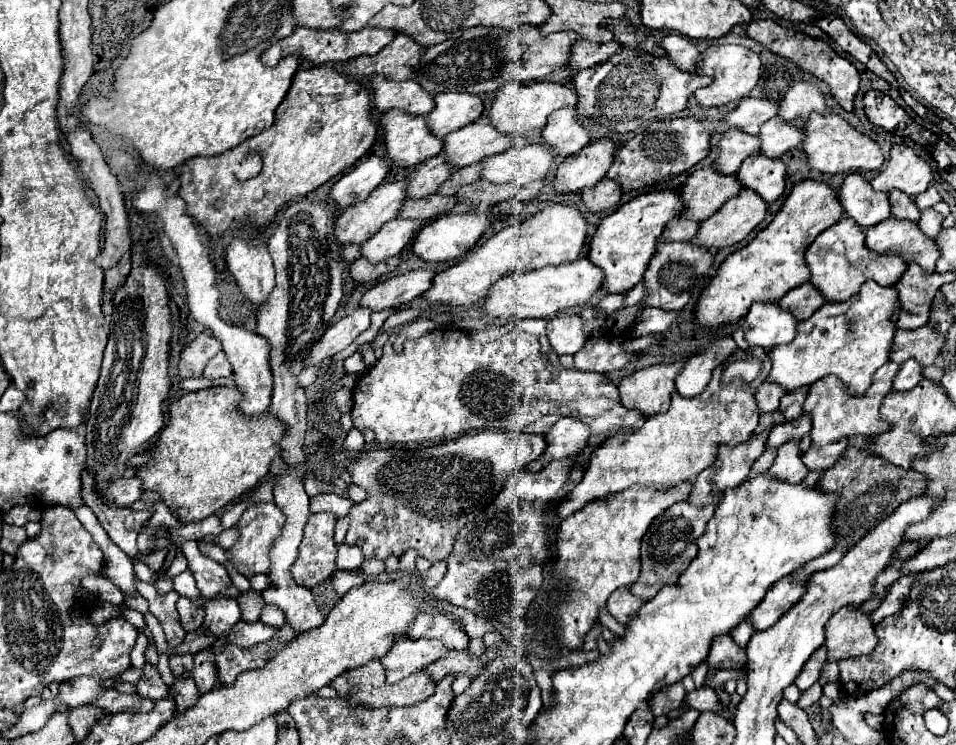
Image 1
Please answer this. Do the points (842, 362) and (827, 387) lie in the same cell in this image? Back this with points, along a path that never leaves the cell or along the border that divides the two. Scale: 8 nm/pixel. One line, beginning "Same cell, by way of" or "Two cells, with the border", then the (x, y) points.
Two cells, with the border (809, 387), (826, 376), (834, 375), (852, 396), (859, 396), (870, 387), (874, 372), (889, 361)

